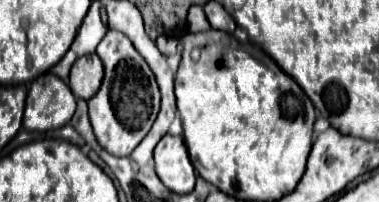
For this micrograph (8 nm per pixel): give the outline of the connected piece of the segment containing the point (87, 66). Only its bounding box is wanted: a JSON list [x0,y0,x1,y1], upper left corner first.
[69,54,103,100]

